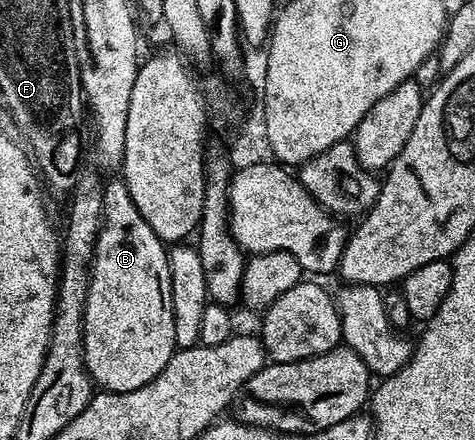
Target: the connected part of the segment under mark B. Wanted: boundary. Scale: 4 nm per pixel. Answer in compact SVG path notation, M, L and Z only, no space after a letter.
M118 177L111 179L114 180L105 184L102 193L102 228L98 231L94 264L90 270L88 301L84 309L82 358L86 361L87 375L101 390L131 391L154 380L164 365L168 365L176 350L172 329L170 256L167 244L156 237L156 233L152 233L152 225L140 217L125 183Z

